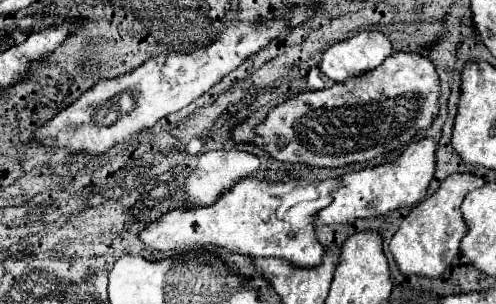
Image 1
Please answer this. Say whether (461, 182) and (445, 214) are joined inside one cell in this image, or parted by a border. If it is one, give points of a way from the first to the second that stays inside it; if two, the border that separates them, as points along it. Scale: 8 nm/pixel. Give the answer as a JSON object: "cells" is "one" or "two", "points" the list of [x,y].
{"cells":"one","points":[[453,198]]}

